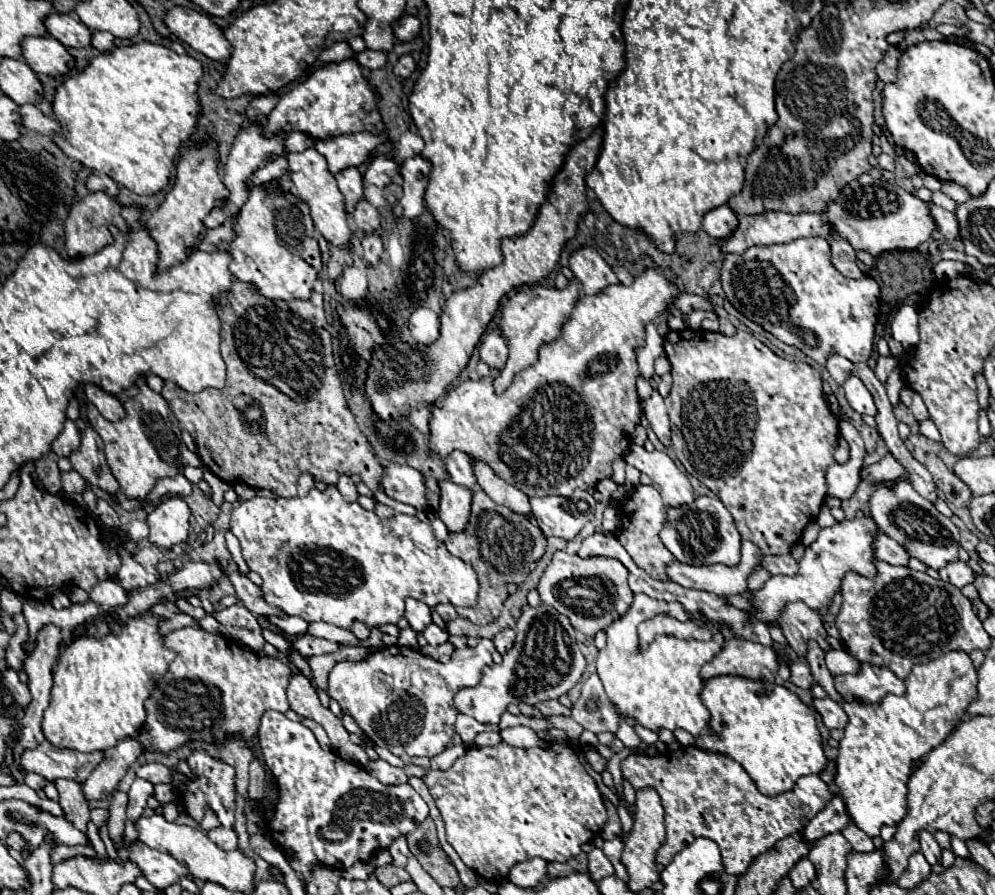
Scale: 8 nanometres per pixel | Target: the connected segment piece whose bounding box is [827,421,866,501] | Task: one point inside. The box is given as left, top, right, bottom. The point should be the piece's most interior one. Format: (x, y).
(842, 480)

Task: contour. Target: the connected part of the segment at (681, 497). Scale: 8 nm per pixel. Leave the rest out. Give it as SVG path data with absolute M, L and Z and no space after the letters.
M631 445L625 461L639 471L647 473L653 487L661 493L665 507L681 507L695 501L695 491L683 471L677 469L673 459L663 451L645 451L639 445Z

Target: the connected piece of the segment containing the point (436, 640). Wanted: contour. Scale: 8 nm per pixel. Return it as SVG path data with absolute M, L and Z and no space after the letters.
M431 623L431 625L423 631L423 637L425 637L431 645L439 645L439 643L445 643L449 635L447 635L445 629L441 629L441 627L437 627L435 623Z

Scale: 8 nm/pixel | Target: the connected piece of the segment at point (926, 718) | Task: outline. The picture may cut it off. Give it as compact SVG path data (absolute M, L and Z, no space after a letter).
M809 641L805 659L811 665L815 681L849 715L845 737L839 741L837 749L833 783L839 787L839 795L845 801L853 825L869 837L877 837L883 825L895 827L905 817L911 763L941 745L953 731L967 705L977 697L977 671L967 653L951 651L931 663L915 665L905 679L905 695L887 695L879 703L863 705L841 699L833 685L833 677L825 667L825 653L815 641Z

